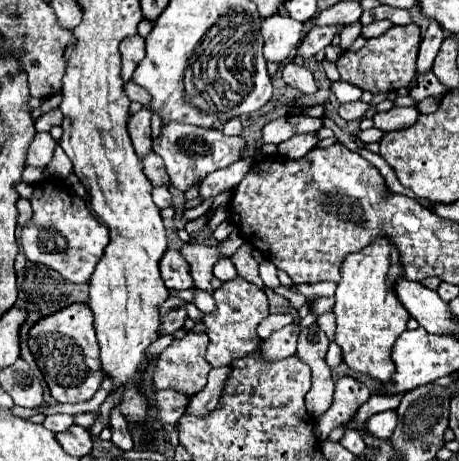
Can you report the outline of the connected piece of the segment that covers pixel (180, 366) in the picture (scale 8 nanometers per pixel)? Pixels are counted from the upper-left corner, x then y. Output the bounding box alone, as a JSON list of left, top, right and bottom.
[154,331,212,395]

